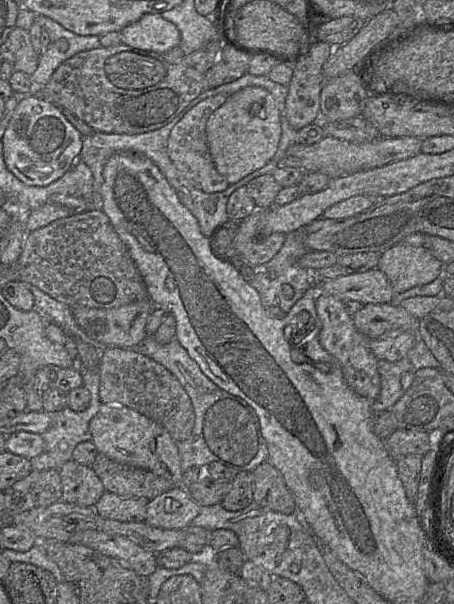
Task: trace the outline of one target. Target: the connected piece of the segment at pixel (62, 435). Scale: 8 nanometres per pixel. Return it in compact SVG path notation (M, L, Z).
M80 369L83 386L90 394L89 406L82 412L75 412L68 406L51 415L52 424L42 434L46 452L53 457L59 469L72 459L74 448L83 441L92 440L89 422L101 405L99 396L99 369Z

